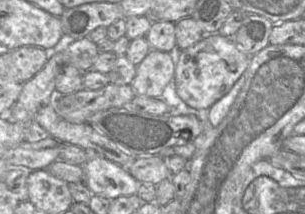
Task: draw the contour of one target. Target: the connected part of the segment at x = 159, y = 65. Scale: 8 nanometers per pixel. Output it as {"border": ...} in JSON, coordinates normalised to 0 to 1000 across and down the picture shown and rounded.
{"border":[[[495,229],[446,308],[446,350],[426,393],[443,444],[525,458],[570,360],[574,313],[574,248]]]}

